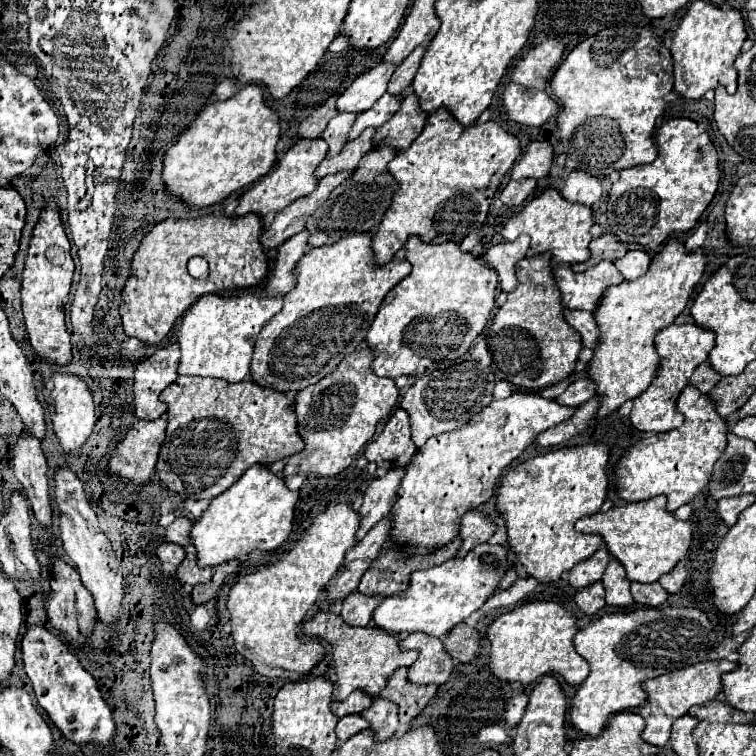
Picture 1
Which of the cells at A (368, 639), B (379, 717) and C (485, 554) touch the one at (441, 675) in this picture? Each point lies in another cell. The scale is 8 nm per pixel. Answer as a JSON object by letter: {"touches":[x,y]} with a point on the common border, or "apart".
{"A":{"touches":[410,649]},"B":"apart","C":{"touches":[427,634]}}

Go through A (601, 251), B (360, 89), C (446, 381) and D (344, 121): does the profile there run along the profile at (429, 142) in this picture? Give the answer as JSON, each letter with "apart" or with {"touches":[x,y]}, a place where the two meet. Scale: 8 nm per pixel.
{"A":"apart","B":"apart","C":"apart","D":"apart"}

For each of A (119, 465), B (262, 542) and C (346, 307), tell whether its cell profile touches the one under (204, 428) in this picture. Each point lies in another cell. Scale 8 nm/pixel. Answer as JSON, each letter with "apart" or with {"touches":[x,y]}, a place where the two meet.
{"A":{"touches":[162,441]},"B":{"touches":[240,476]},"C":{"touches":[268,387]}}

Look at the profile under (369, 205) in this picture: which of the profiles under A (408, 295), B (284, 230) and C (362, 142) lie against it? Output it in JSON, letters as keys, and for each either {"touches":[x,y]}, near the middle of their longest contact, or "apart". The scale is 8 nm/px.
{"A":"apart","B":{"touches":[326,199]},"C":{"touches":[362,158]}}

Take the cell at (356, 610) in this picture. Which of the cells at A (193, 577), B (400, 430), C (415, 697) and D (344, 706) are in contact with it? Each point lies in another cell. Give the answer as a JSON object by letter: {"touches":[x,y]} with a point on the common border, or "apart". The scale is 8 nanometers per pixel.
{"A":"apart","B":"apart","C":"apart","D":"apart"}

